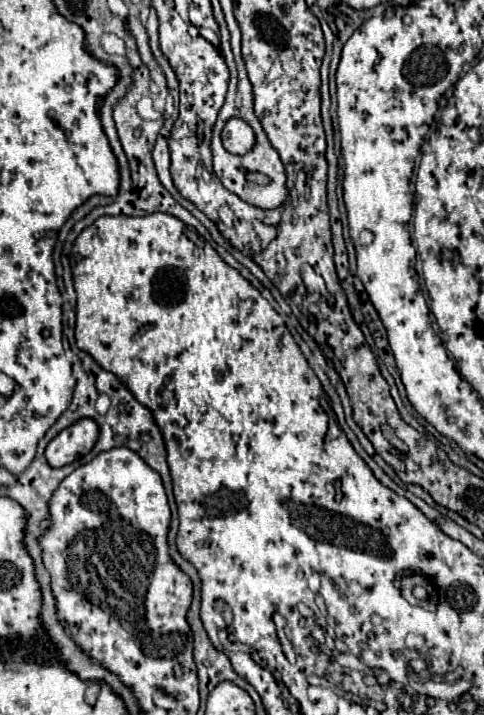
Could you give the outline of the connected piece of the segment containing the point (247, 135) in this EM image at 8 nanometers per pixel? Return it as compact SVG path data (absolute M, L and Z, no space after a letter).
M232 118L222 130L222 144L230 154L248 154L254 146L254 130L244 120Z

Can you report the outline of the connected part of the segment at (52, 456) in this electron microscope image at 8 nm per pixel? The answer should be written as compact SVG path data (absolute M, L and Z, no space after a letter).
M82 418L62 430L48 446L46 446L46 460L50 466L60 468L72 464L86 456L94 442L98 440L98 424L92 418Z

